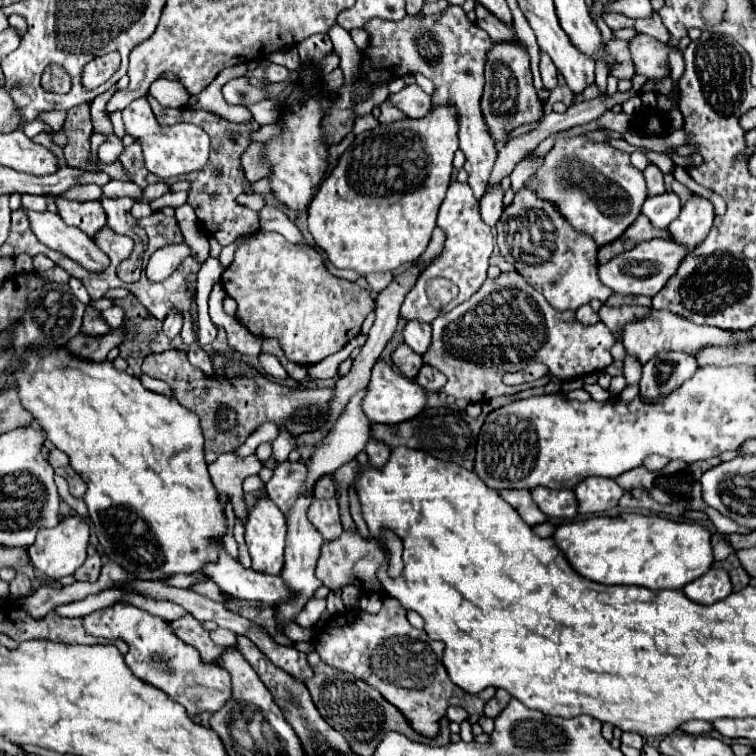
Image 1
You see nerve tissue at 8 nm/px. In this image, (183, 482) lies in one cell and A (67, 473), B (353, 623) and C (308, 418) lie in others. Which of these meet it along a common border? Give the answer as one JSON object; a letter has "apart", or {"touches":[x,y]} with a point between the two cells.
{"A":{"touches":[81,477]},"B":"apart","C":{"touches":[200,424]}}

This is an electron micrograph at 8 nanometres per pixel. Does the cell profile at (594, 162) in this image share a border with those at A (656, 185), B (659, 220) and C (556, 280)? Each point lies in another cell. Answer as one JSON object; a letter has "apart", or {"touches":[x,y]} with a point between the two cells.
{"A":{"touches":[645,183]},"B":{"touches":[643,204]},"C":{"touches":[561,216]}}

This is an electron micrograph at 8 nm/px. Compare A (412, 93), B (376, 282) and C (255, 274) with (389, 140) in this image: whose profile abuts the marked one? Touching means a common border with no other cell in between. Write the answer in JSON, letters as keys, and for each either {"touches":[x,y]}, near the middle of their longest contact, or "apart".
{"A":{"touches":[420,117]},"B":{"touches":[377,271]},"C":{"touches":[321,252]}}

